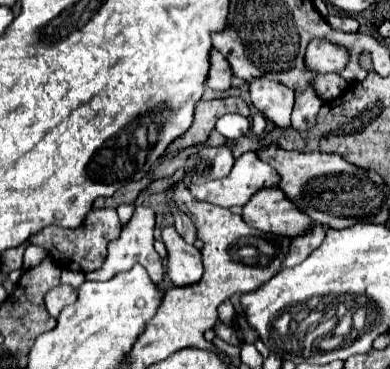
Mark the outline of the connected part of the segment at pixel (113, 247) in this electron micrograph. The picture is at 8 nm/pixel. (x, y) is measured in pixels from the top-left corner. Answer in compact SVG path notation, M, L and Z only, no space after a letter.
M137 207L133 217L131 217L131 221L123 227L121 237L109 243L109 253L107 253L101 269L97 269L93 273L87 273L87 279L89 281L105 281L109 277L115 277L121 271L129 271L135 263L141 263L147 269L147 273L153 279L153 283L159 285L163 281L163 277L165 277L165 267L163 267L163 259L157 255L157 251L153 247L153 241L155 241L153 239L153 229L155 229L153 211L149 207Z

